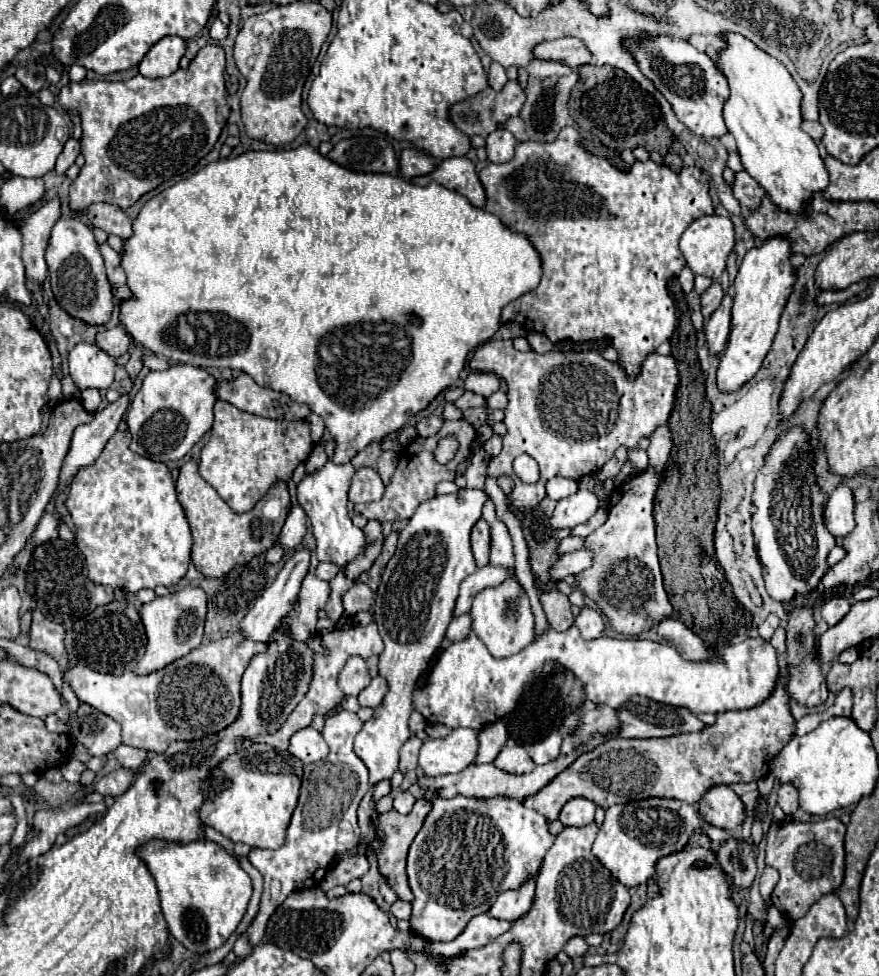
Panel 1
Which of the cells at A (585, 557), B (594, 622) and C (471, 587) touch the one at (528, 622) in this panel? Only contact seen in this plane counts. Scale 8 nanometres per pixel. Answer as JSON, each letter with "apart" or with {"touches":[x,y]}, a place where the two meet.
{"A":"apart","B":"apart","C":{"touches":[485,588]}}

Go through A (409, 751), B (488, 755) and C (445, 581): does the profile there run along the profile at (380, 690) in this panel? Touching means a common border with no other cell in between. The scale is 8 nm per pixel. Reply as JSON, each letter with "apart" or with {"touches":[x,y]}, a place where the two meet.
{"A":"apart","B":"apart","C":{"touches":[388,689]}}

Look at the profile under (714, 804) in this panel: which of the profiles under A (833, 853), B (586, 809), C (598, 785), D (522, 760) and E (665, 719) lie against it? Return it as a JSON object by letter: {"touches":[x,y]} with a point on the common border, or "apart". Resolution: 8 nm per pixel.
{"A":"apart","B":"apart","C":{"touches":[709,788]},"D":"apart","E":"apart"}

